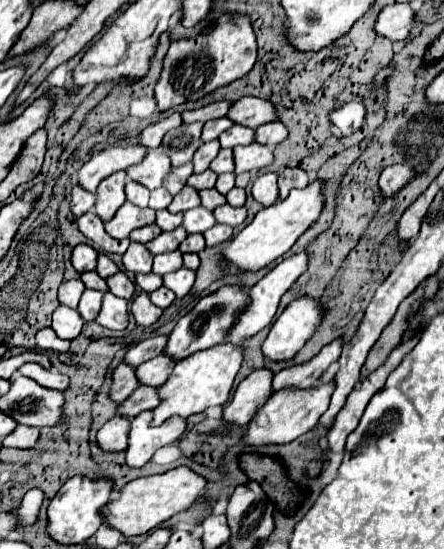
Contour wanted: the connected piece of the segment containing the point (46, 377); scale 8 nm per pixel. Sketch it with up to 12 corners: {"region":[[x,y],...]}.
{"region":[[24,364],[22,376],[42,386],[66,390],[70,378],[38,364]]}

